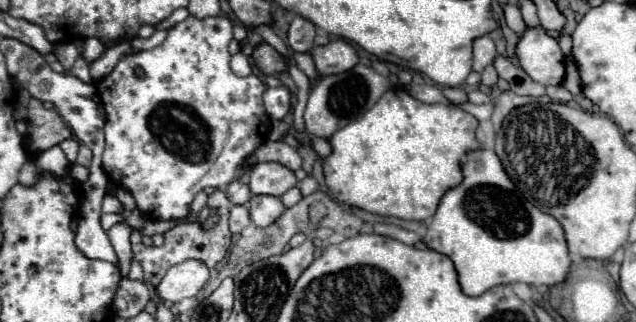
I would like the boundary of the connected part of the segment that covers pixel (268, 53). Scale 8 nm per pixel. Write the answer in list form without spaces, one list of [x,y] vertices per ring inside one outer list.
[[[259,43],[253,51],[253,61],[255,67],[259,69],[259,73],[263,75],[277,75],[287,71],[287,63],[283,61],[281,53],[277,53],[275,47],[271,47],[269,43]]]

